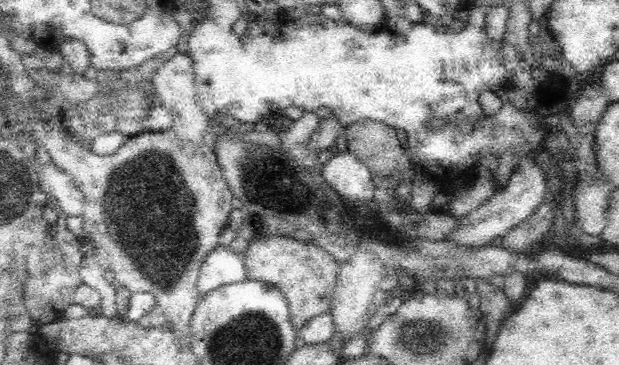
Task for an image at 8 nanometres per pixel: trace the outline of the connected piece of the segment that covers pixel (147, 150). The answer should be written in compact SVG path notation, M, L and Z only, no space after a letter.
M30 110L20 111L21 121L19 125L28 126L33 138L36 142L39 142L47 148L47 152L51 156L51 160L57 167L65 171L69 176L73 177L73 182L75 186L79 189L79 192L83 194L84 206L80 217L83 220L83 233L81 239L83 242L89 243L92 247L92 256L96 265L103 268L105 271L113 271L115 274L114 281L117 281L119 285L127 288L132 294L137 292L148 292L156 297L156 305L160 306L162 312L167 317L167 324L179 339L185 339L189 337L190 334L190 323L193 310L195 309L196 303L202 298L202 294L198 290L197 282L198 275L200 272L201 264L208 253L211 253L215 247L217 247L218 237L223 233L223 230L228 226L227 219L229 219L229 213L231 213L231 201L233 201L233 192L229 190L226 180L223 178L221 169L216 160L216 153L206 145L205 142L200 144L195 144L187 140L179 140L175 136L175 132L172 129L167 129L167 131L153 132L144 131L140 134L133 134L128 136L125 143L119 147L119 149L112 153L111 155L97 155L93 153L93 150L86 144L81 143L81 141L75 141L71 135L67 135L61 127L61 122L56 119L55 123L52 123L50 119L35 121L34 116Z

